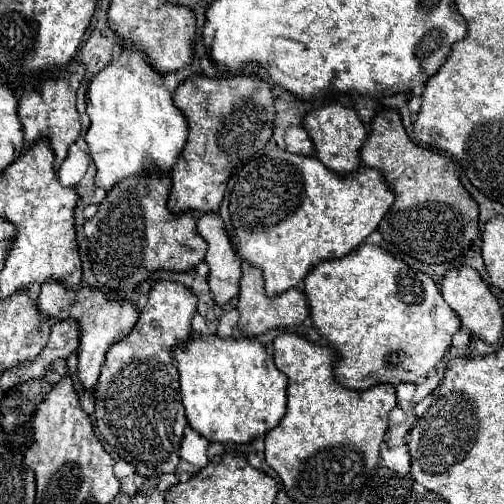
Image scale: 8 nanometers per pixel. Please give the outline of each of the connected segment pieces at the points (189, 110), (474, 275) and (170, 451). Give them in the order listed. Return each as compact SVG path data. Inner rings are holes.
M191 76L175 90L173 102L189 124L189 138L171 170L173 188L167 208L173 214L215 212L231 172L265 148L271 138L275 118L273 92L259 76Z
M455 268L445 274L441 282L441 294L447 300L447 304L457 312L461 326L475 338L483 340L485 344L495 344L503 334L503 310L499 300L489 292L489 286L481 280L479 272L473 268Z
M157 282L149 300L129 336L121 342L113 344L107 350L105 364L95 388L95 424L103 440L111 446L111 450L125 462L135 466L139 476L161 476L167 472L175 472L179 464L179 448L183 440L183 430L187 426L181 394L179 394L179 374L173 364L173 350L187 342L193 334L191 320L197 312L197 298L177 282Z

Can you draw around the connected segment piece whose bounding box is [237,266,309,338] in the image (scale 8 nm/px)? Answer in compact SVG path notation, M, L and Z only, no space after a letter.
M253 266L245 268L245 272L243 272L237 310L239 310L239 330L243 332L243 336L249 336L249 338L265 334L265 332L269 332L273 328L283 328L283 330L289 328L289 330L293 330L309 316L309 314L305 314L305 296L297 288L287 290L285 294L279 294L279 296L273 296L273 298L265 296L261 270L253 268Z

